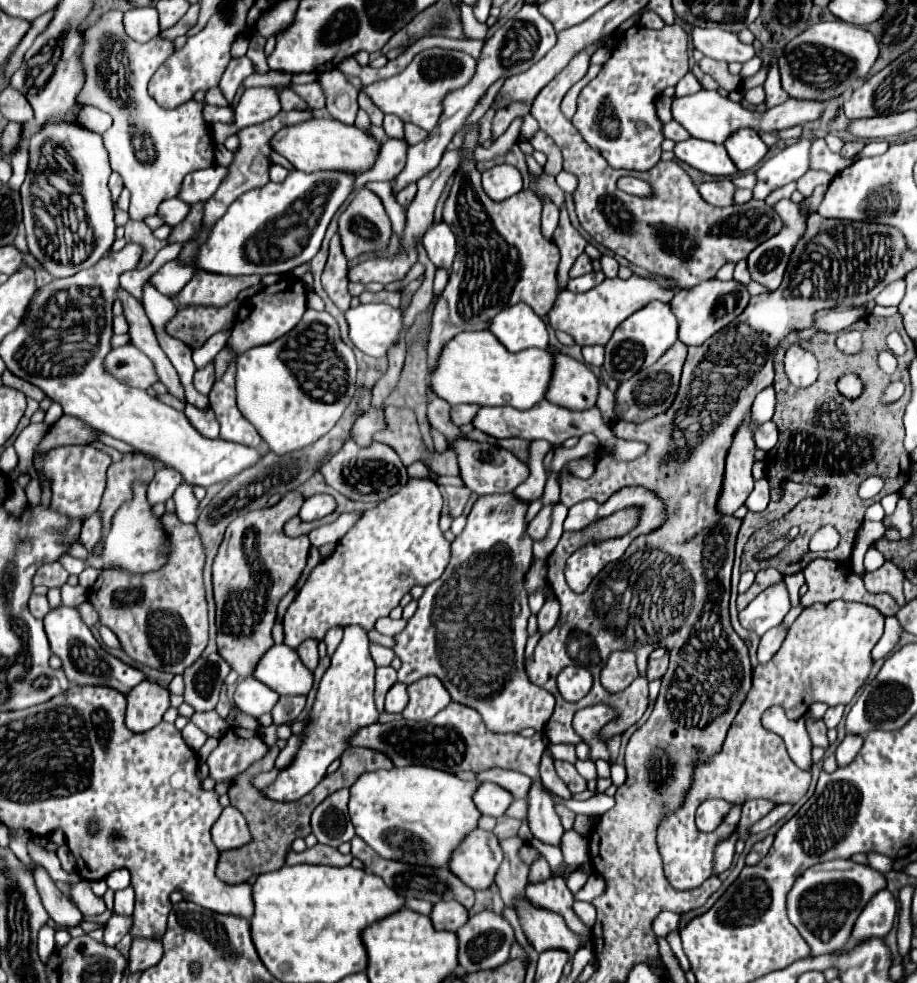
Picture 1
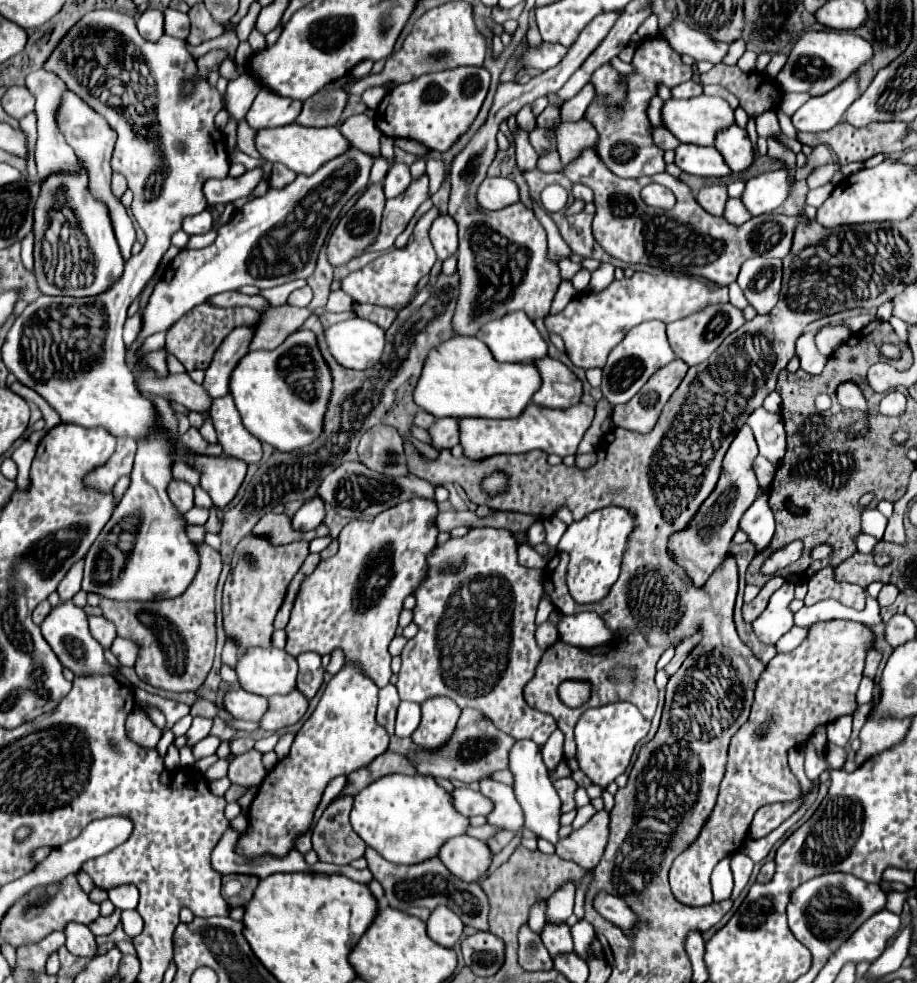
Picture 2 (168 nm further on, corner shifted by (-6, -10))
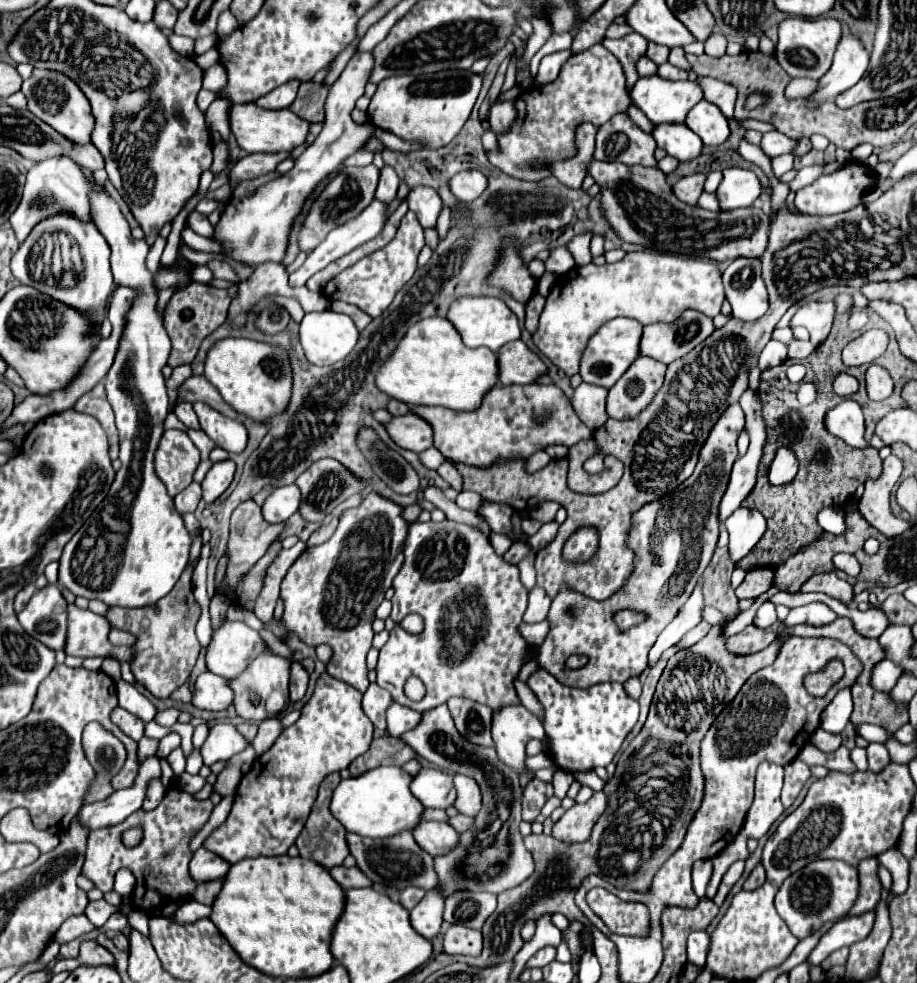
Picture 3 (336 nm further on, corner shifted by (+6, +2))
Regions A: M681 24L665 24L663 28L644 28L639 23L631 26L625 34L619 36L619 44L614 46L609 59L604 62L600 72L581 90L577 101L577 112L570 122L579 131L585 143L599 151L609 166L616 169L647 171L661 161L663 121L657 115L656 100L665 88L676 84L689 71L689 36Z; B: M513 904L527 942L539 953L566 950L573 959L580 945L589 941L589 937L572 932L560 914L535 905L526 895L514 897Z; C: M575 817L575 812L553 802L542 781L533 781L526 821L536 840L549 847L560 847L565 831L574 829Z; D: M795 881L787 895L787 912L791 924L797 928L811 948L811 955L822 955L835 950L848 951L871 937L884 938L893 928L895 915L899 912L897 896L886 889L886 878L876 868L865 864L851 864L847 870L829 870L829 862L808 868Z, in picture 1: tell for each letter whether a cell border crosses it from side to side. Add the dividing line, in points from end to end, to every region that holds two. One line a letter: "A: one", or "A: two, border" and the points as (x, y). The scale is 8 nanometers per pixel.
A: one
B: one
C: two, border (556, 805), (554, 811), (566, 830)
D: two, border (885, 889), (882, 888), (877, 891), (857, 916), (851, 935), (842, 949)

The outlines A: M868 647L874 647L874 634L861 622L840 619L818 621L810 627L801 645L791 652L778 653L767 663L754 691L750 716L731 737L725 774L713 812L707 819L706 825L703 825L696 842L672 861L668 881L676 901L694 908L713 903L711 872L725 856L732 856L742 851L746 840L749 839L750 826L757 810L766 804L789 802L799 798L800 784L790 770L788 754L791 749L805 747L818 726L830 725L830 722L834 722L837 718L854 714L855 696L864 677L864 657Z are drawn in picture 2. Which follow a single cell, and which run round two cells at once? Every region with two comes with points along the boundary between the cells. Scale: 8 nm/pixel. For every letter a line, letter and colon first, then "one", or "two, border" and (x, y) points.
A: one

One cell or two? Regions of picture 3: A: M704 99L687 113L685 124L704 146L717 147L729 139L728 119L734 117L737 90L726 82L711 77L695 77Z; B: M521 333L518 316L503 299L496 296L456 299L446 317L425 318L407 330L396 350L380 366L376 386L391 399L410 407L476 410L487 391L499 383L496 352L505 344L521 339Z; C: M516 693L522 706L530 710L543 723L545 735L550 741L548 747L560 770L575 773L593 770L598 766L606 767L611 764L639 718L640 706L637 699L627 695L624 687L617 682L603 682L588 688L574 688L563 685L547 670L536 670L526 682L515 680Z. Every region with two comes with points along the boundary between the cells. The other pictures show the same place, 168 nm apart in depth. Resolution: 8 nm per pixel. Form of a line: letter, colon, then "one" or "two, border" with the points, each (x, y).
A: two, border (703, 99), (714, 103), (728, 118)
B: two, border (446, 316), (446, 319), (455, 328), (465, 345), (470, 347), (485, 346), (495, 353)
C: two, border (526, 682), (538, 698), (539, 704), (543, 709), (542, 722)

